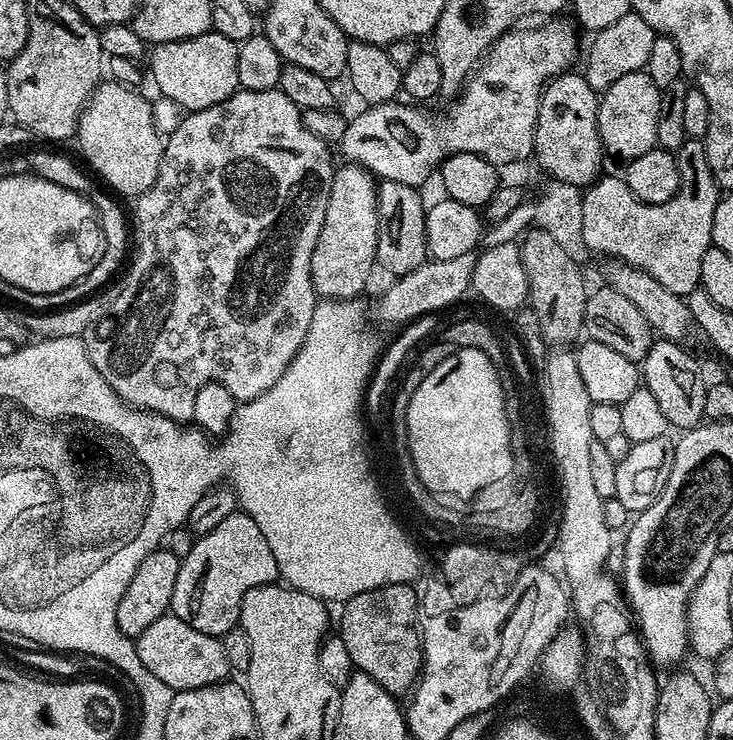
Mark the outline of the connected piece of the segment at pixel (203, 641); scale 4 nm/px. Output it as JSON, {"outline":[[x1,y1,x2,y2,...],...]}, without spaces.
{"outline":[[166,614,158,618,158,622,146,626,146,630,135,637,134,643,138,658,142,658,142,666,176,692,194,690,207,684,223,684,229,679,230,669,223,639,202,634,202,630,186,626,186,622,177,616]]}

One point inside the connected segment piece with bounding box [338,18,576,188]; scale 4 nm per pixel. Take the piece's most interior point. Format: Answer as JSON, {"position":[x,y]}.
{"position":[495,116]}

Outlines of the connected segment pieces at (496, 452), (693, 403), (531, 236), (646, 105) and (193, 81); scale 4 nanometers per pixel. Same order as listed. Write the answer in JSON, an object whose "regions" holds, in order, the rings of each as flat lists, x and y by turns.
{"regions":[[[458,348,454,354,450,354,450,358,446,358,446,362,438,362,438,366,434,366,434,370,430,370,423,379,418,390,414,391,410,400,409,409,406,410,406,416,402,420,403,427,408,433,408,452,412,457,412,466,416,471,417,477,422,484,462,484,462,490,468,490,468,484,486,484,492,481,492,476,500,474,500,468,509,466,509,435,502,434,502,414,500,413,500,405,504,403,503,394,504,385,499,380,497,368,490,362,490,358,486,358,486,354,482,354,482,350,474,350,473,348]],[[657,339,642,362,643,387,654,394,662,414,666,414,673,429,687,430,696,427,705,419,706,379,700,373,700,364,688,353,687,347,673,340]],[[533,227,524,233,519,241,520,257,522,266,526,270,528,279,528,299,527,303,532,308,534,314,538,316,538,323,545,336,545,342,549,346,568,346,576,335,584,332,584,315,586,314,586,298,588,297,589,285,584,285,584,272,580,269,580,264,575,260,572,252,568,252,553,235,548,234,542,228]],[[646,71,625,74,602,93,598,110,598,134,601,146,611,159,613,156,619,162,627,162,657,147,661,95,662,90,651,81]],[[210,31,194,38,155,45,147,57,146,64,152,67,152,80,166,99,181,104,185,113,197,112,220,104,240,88,239,48,237,41]]]}

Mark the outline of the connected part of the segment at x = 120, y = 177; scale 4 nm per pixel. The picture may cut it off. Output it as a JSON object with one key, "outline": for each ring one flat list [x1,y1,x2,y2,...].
{"outline":[[111,78,105,79,93,90,78,125,78,141,88,159,87,167,97,177,100,175,113,193,121,192,129,198,141,196,154,186,164,153,164,140,162,132,160,136,156,129,152,104,138,93,136,88,127,88]]}

